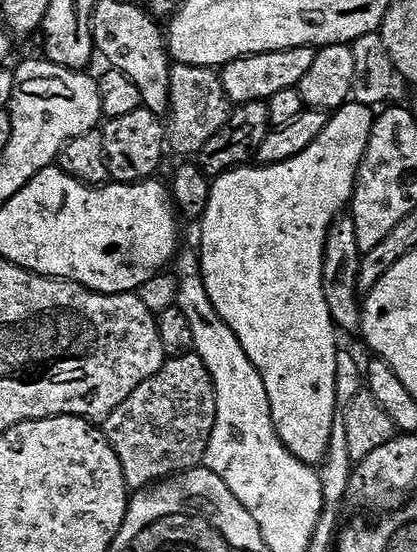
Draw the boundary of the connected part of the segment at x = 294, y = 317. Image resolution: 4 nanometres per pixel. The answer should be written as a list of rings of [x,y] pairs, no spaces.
[[[350,101],[344,107],[338,107],[336,111],[332,112],[327,129],[323,133],[319,133],[316,141],[307,145],[307,149],[303,149],[303,153],[282,163],[246,165],[216,176],[212,180],[211,201],[207,201],[205,216],[199,220],[199,227],[201,227],[201,247],[199,246],[201,276],[203,277],[203,285],[207,285],[207,297],[211,297],[211,305],[215,305],[215,313],[219,313],[219,317],[223,317],[223,321],[227,321],[227,325],[231,325],[231,329],[239,337],[239,345],[243,345],[243,349],[247,353],[247,357],[251,357],[255,369],[259,369],[259,373],[263,377],[263,385],[267,385],[267,397],[271,401],[271,417],[275,421],[275,429],[279,433],[283,445],[299,461],[310,465],[320,464],[324,460],[331,441],[331,429],[335,425],[335,413],[338,411],[335,385],[337,384],[337,353],[339,350],[337,338],[339,338],[339,332],[331,317],[331,309],[327,309],[327,297],[323,293],[325,242],[333,222],[350,206],[353,190],[357,187],[357,171],[361,167],[365,150],[369,148],[374,118],[374,108]]]

